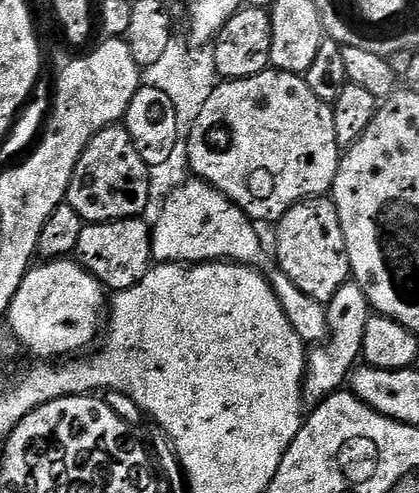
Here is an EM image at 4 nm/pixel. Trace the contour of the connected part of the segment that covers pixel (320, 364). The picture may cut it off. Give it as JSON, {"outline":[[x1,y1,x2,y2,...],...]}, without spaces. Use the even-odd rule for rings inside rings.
{"outline":[[355,281,344,283,342,289,338,289,338,293,334,293,334,297,327,303,326,310,330,338,323,345,313,346,308,355,308,366,304,377,304,401,308,405,322,402,349,382,361,358,362,337,366,333,366,325,370,318,366,293,362,293,362,289]]}

